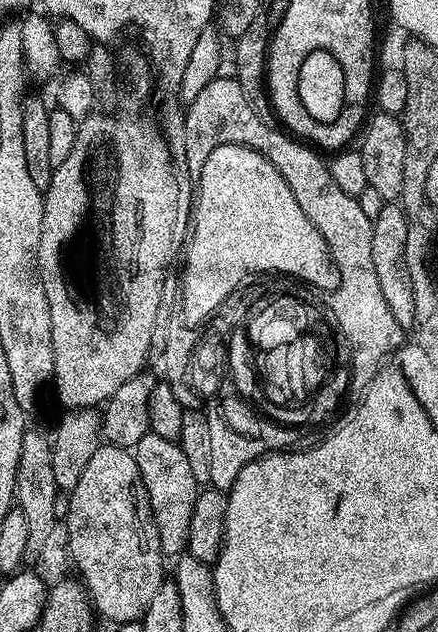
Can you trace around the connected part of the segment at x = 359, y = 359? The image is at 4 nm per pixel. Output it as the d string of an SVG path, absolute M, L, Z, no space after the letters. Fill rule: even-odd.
M215 77L200 92L198 99L187 102L186 109L188 114L182 127L187 131L186 167L192 174L199 174L210 151L223 145L244 145L258 151L275 167L278 175L286 179L286 187L294 191L298 207L302 207L306 219L310 219L310 223L318 227L322 239L326 239L340 276L340 286L332 290L336 294L336 313L332 317L340 317L340 325L344 325L345 333L353 341L346 349L351 380L361 381L361 386L366 387L379 371L382 361L391 357L406 341L406 333L400 329L398 319L394 319L390 307L386 307L378 274L374 271L374 250L370 247L372 218L363 213L357 198L346 195L346 191L341 191L338 183L334 183L328 161L320 158L323 156L311 144L289 135L275 124L258 119L258 111L250 107L235 78Z

